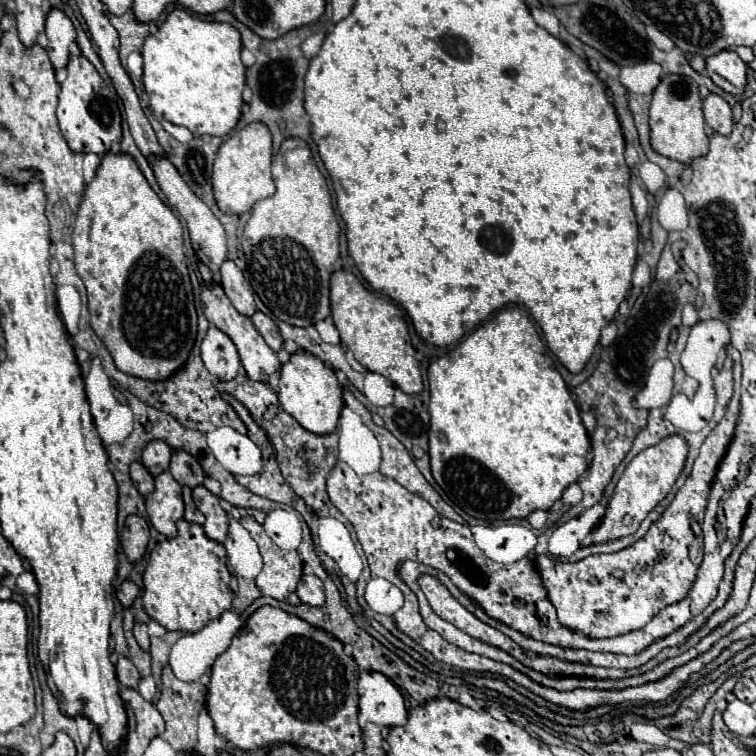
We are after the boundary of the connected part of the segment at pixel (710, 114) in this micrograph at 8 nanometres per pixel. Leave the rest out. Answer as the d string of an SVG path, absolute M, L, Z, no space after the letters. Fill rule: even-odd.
M711 92L707 98L703 98L703 114L705 122L719 134L731 134L733 128L733 114L731 106L715 92Z

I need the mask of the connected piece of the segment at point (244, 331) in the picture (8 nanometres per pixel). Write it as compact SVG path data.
M213 282L211 286L203 286L203 290L201 290L201 308L203 308L203 314L207 316L207 320L209 320L211 324L215 324L219 330L223 330L223 332L233 340L233 344L235 344L237 350L239 350L241 364L243 364L243 368L245 368L245 372L247 372L247 376L249 376L251 380L267 382L269 376L271 376L275 370L281 368L281 362L279 362L277 354L275 354L275 352L267 346L267 342L261 338L261 334L259 334L257 328L253 326L251 318L247 318L247 316L243 316L243 314L239 314L239 312L235 310L235 306L231 304L231 300L225 296L223 288L221 288L217 282Z

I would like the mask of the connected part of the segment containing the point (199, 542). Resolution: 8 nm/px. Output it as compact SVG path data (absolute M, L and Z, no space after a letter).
M187 520L177 522L179 534L175 538L167 538L159 542L151 554L149 562L143 574L143 608L145 612L157 620L161 626L167 630L183 630L183 632L197 632L201 630L207 622L217 618L221 612L231 608L231 572L227 568L227 554L223 544L207 538L203 526Z

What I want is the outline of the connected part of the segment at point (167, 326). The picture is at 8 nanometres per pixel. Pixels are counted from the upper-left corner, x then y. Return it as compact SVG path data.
M107 152L101 158L101 164L95 172L95 178L87 184L83 198L79 202L79 210L77 210L77 220L75 220L75 228L73 228L73 248L75 248L75 270L81 276L85 288L87 288L87 298L89 298L89 312L91 312L91 328L95 330L95 334L105 342L105 346L109 348L117 368L125 374L133 374L137 378L149 378L149 380L161 380L161 378L169 378L169 374L173 374L173 370L177 366L181 366L185 362L185 358L189 356L189 350L193 348L195 342L195 334L197 334L197 312L193 306L193 292L191 292L191 282L189 282L189 274L187 270L187 258L183 254L183 238L181 238L181 222L179 218L173 214L171 208L167 208L159 196L153 192L153 188L149 186L147 178L143 176L143 172L139 170L137 162L133 160L133 156L129 156L127 152Z

